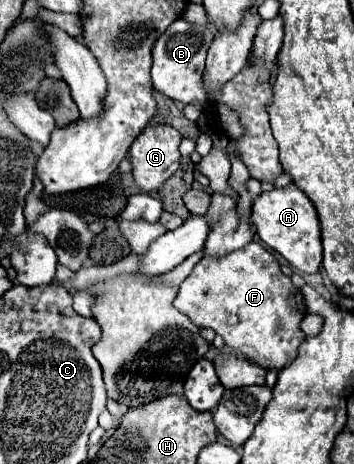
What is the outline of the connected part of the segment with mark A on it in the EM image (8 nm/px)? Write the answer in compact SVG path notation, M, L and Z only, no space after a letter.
M294 183L286 187L276 187L272 191L264 191L254 199L252 205L252 223L260 239L278 251L292 267L302 273L318 273L322 265L322 237L320 237L320 221L314 203L302 193Z

